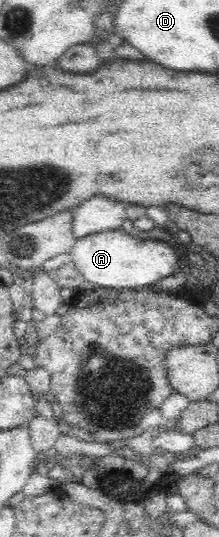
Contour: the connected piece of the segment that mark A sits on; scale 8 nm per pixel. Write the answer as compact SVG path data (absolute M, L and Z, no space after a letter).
M121 228L101 231L76 239L71 248L70 260L83 278L95 287L109 290L139 290L157 281L180 273L183 264L179 262L178 247L162 240L141 240L133 233L125 233Z

